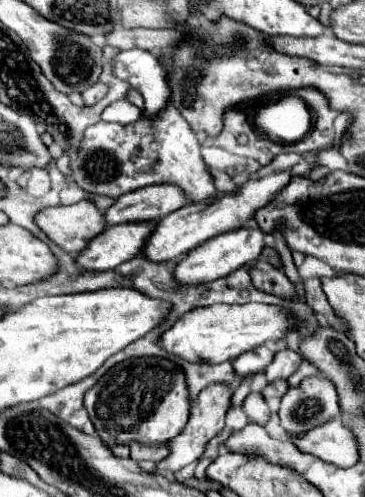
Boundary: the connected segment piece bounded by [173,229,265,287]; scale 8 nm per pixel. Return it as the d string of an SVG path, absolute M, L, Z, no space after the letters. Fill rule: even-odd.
M235 229L229 233L221 233L221 237L213 237L213 241L205 241L205 245L199 245L197 249L193 249L193 253L187 253L175 265L173 277L183 287L209 283L209 281L215 281L217 277L229 275L233 269L239 269L243 265L257 261L263 247L265 247L265 241L263 241L261 229Z

